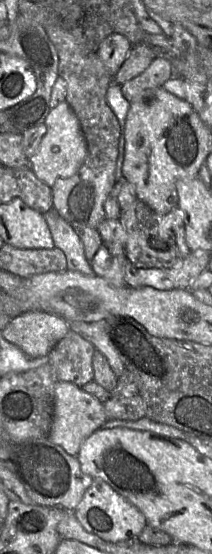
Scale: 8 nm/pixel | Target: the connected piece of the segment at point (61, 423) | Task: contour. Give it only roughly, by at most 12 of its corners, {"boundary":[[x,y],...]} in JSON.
{"boundary":[[57,381],[48,439],[77,456],[108,421],[103,402]]}

